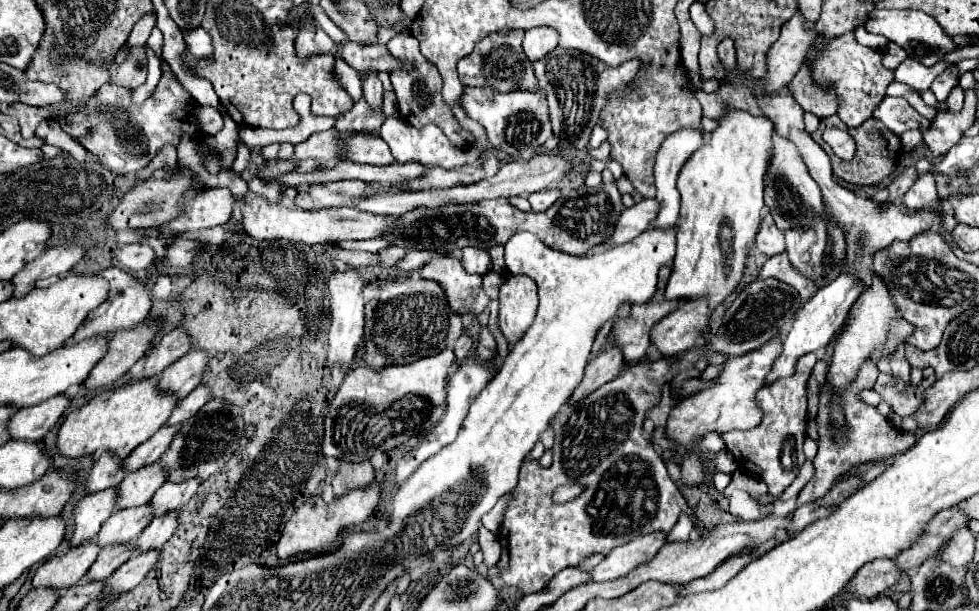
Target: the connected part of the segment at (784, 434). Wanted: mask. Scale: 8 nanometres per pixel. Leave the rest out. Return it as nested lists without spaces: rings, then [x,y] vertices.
[[[814,352],[800,357],[791,376],[779,379],[757,392],[757,403],[765,415],[755,429],[735,429],[719,435],[725,441],[725,447],[735,455],[739,469],[765,481],[773,495],[781,495],[797,479],[805,463],[803,441],[807,437],[807,381],[817,361]]]

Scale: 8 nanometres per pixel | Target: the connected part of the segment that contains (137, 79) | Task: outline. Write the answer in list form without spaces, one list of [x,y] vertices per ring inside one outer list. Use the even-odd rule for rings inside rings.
[[[143,47],[131,49],[123,65],[111,65],[111,79],[127,89],[135,89],[145,83],[147,73],[143,71]]]

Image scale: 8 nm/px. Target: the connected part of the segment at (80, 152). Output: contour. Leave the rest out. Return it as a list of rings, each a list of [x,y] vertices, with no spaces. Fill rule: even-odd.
[[[49,119],[49,121],[43,121],[37,131],[35,131],[37,137],[45,139],[45,143],[51,143],[51,145],[57,145],[61,149],[65,149],[67,153],[71,153],[77,161],[87,161],[87,149],[83,145],[79,145],[73,137],[69,137],[55,119]]]

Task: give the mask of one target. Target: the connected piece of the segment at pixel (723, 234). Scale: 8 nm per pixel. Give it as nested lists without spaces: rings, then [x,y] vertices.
[[[727,107],[725,109],[727,115],[723,115],[719,121],[717,121],[717,129],[711,133],[709,137],[709,145],[705,143],[703,147],[699,147],[691,157],[689,161],[683,165],[681,173],[679,173],[679,181],[677,181],[677,187],[679,187],[679,193],[681,193],[681,217],[677,221],[677,255],[675,255],[675,263],[673,263],[673,273],[669,277],[669,283],[667,283],[667,289],[665,289],[665,297],[667,299],[697,299],[697,297],[707,297],[709,299],[709,307],[715,309],[733,289],[735,285],[739,283],[741,275],[743,275],[743,267],[745,267],[745,257],[747,257],[747,245],[755,239],[757,231],[759,231],[759,225],[761,225],[761,209],[765,205],[763,201],[763,191],[765,191],[765,175],[767,175],[767,169],[771,165],[771,157],[773,157],[773,131],[775,131],[775,123],[769,119],[769,117],[755,117],[751,113],[745,113],[745,111],[735,111],[735,107]]]

